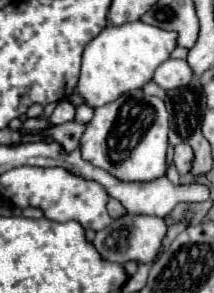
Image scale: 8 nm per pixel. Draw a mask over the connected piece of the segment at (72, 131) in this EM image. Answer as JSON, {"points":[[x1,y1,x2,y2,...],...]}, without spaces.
{"points":[[70,121,70,123,62,123,62,125,54,125,48,133,66,149,66,151,74,151,82,133,86,131,86,123,78,123,78,121]]}

